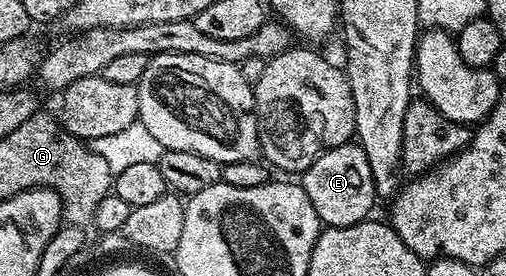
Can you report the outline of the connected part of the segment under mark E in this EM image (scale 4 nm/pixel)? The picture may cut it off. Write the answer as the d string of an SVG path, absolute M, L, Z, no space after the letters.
M346 144L324 150L315 161L300 175L300 186L307 192L307 200L311 200L311 208L326 226L350 226L356 222L366 221L373 210L375 191L371 164L367 164L367 156L360 144Z

